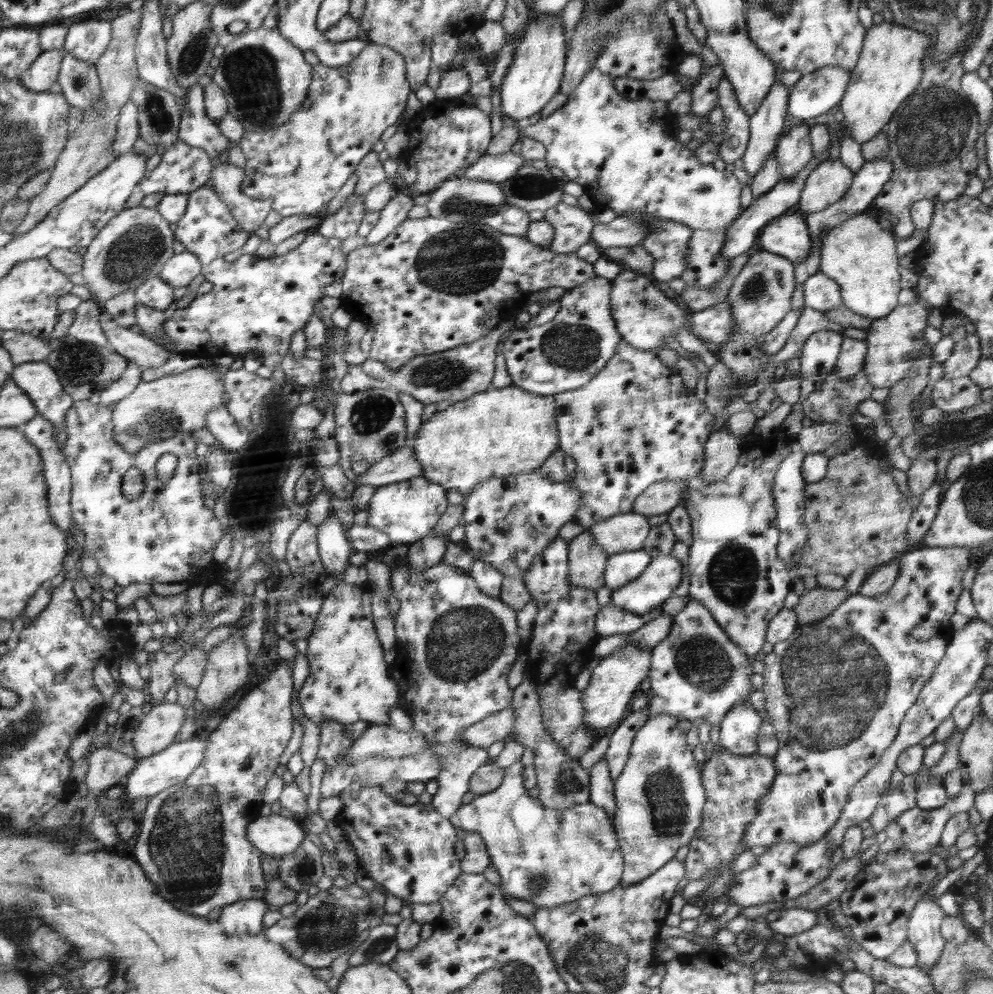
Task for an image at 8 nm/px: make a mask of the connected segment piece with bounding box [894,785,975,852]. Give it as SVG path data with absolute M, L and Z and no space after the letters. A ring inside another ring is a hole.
M964 785L956 798L938 809L918 807L903 812L894 822L903 829L904 846L912 852L935 852L941 841L944 825L954 813L968 812L975 804L975 791Z

